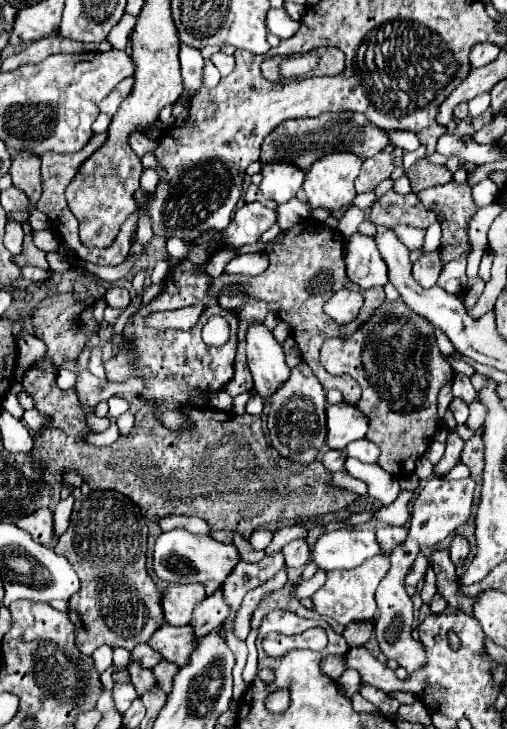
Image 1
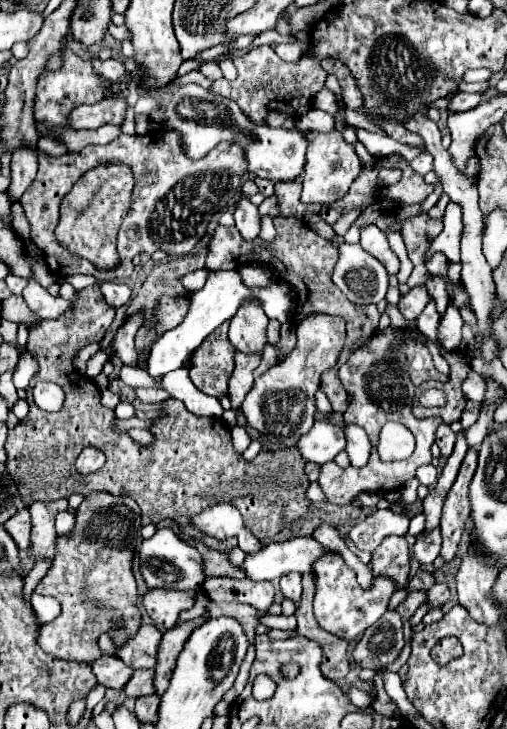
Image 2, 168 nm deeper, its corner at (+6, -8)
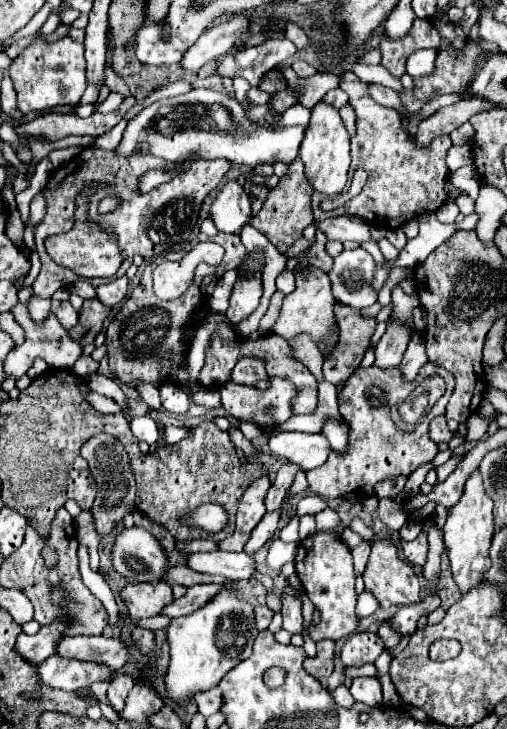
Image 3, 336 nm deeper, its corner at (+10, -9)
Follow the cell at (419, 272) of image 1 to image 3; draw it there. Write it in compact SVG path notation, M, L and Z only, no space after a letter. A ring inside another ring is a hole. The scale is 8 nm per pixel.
M388 321L388 329L374 349L374 355L376 355L374 365L380 369L398 367L408 341L410 341L410 331L398 321Z

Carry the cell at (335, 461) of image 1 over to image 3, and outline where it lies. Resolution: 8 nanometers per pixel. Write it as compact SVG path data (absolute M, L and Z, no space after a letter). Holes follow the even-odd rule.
M286 463L286 465L280 467L280 471L278 471L278 475L276 475L276 479L274 479L268 495L266 495L266 511L268 513L272 513L272 511L278 509L278 503L282 503L286 491L290 489L290 485L294 481L294 475L298 471L300 471L300 467L294 465L294 463Z

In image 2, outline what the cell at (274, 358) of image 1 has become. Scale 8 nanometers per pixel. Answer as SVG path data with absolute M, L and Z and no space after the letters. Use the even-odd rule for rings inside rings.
M246 300L240 310L230 320L230 342L236 350L244 354L262 354L266 340L268 318L264 310L258 306L258 300Z

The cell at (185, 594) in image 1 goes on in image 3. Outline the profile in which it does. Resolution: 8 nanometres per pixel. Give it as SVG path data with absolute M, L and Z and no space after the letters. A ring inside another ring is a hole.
M166 581L158 583L128 583L120 591L120 597L134 619L156 617L160 615L162 607L174 601L172 589Z

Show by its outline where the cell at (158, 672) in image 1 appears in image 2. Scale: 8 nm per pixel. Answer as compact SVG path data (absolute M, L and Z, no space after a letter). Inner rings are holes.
M134 670L134 676L124 686L124 692L130 698L154 694L154 670Z

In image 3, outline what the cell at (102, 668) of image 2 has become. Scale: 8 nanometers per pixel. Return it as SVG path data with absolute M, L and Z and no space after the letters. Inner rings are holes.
M52 655L50 659L38 665L38 683L62 691L76 691L82 687L90 687L94 681L104 681L108 677L110 669L106 665L84 663L60 655Z

